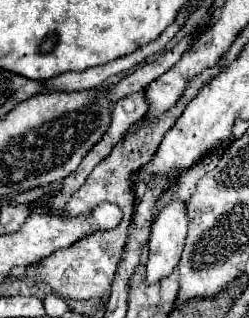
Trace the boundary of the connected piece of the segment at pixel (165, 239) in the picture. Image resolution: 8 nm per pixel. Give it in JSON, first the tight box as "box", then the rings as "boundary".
{"box":[146,198,188,284],"boundary":[[[178,198],[170,200],[158,212],[154,220],[154,230],[150,234],[150,244],[148,244],[150,250],[148,270],[146,270],[148,284],[166,278],[176,268],[184,248],[186,224],[188,224],[186,204]]]}

